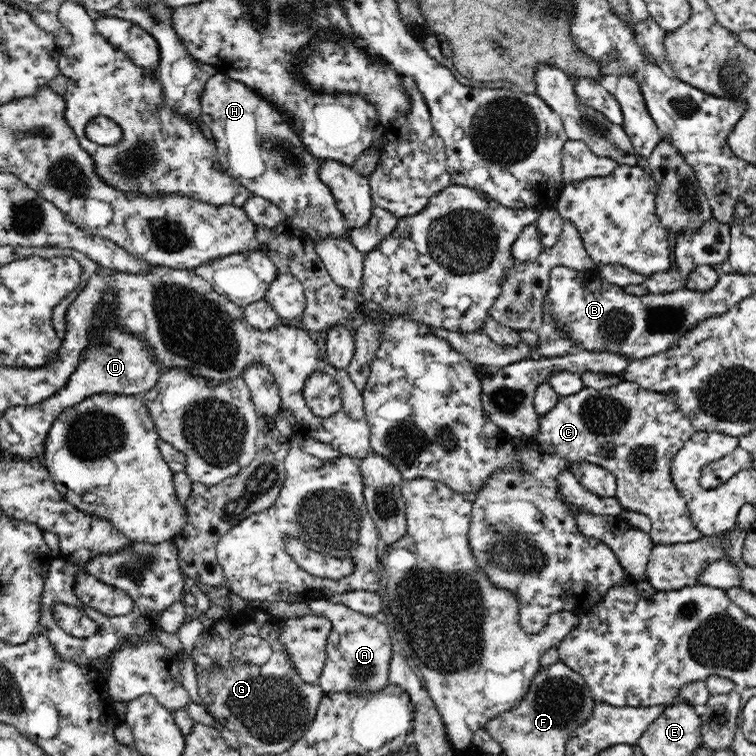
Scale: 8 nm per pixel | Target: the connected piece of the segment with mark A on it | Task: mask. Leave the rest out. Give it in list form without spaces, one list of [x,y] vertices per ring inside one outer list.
[[[329,599],[312,600],[309,606],[314,615],[324,616],[332,621],[332,632],[326,641],[326,664],[318,682],[322,690],[326,693],[376,692],[390,683],[390,664],[394,650],[389,624],[380,616],[366,616],[347,608],[344,604],[330,602]]]

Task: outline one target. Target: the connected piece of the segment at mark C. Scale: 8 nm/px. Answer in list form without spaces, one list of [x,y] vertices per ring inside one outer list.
[[[623,380],[621,383],[612,387],[602,389],[587,388],[585,386],[582,390],[580,390],[580,392],[576,392],[575,394],[566,397],[560,397],[558,402],[554,405],[554,408],[551,408],[546,414],[539,417],[539,433],[536,436],[536,443],[538,446],[541,446],[544,451],[556,453],[558,456],[566,459],[567,464],[586,461],[601,466],[608,472],[611,472],[617,480],[615,497],[622,505],[622,508],[624,510],[629,510],[630,512],[645,514],[648,518],[650,518],[651,529],[648,533],[650,535],[650,540],[655,545],[689,543],[697,541],[700,537],[702,537],[702,533],[699,530],[696,530],[694,523],[692,523],[687,502],[682,498],[680,491],[678,491],[675,487],[672,475],[670,474],[670,466],[672,464],[672,460],[674,460],[674,456],[676,456],[676,453],[682,448],[682,445],[690,438],[690,436],[692,436],[692,433],[696,432],[689,417],[684,414],[685,413],[677,407],[676,397],[674,397],[674,395],[647,391],[642,387],[639,387],[638,384],[628,382],[626,380]]]

